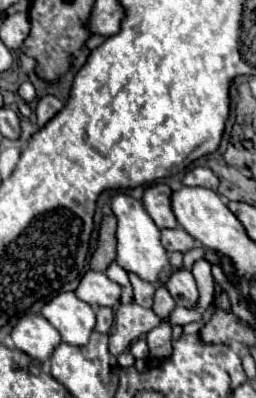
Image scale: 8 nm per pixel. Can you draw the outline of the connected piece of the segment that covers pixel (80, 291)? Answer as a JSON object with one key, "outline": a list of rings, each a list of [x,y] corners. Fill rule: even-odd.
{"outline":[[[93,270],[81,278],[75,294],[91,306],[115,308],[119,306],[119,300],[121,300],[119,284],[111,282],[103,272],[93,272]]]}

